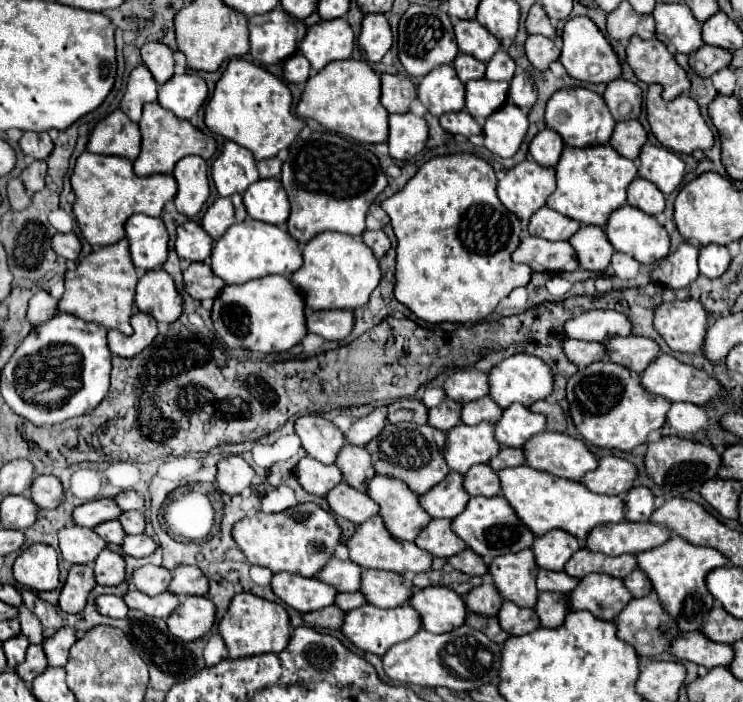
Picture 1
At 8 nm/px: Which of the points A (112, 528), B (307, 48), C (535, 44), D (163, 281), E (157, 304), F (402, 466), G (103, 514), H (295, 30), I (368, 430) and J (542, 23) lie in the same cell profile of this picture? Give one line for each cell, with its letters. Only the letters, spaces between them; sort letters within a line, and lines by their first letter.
A
B
C
D E
F
G
H
I
J

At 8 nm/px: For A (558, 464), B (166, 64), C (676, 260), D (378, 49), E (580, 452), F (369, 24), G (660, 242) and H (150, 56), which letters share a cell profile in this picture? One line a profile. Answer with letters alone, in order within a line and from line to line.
A E
B H
C
D F
G

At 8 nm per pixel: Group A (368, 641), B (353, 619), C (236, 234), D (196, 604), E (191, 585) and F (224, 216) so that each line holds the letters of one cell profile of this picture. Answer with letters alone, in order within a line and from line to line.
A B
C
D
E
F

